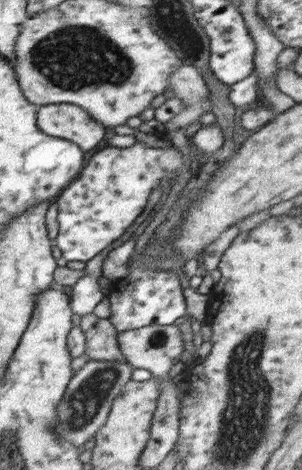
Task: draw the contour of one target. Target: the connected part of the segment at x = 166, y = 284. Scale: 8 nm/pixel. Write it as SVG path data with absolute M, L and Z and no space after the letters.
M140 256L129 266L129 275L112 285L111 293L107 296L110 300L110 317L108 320L118 332L135 330L149 325L174 325L176 320L187 315L186 300L179 277L170 271L154 271L150 264L152 262L146 261Z

